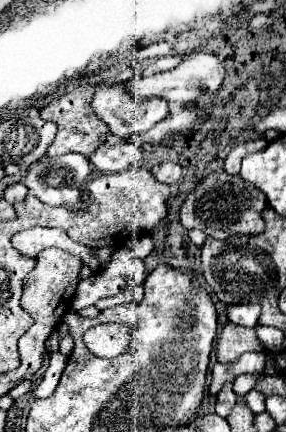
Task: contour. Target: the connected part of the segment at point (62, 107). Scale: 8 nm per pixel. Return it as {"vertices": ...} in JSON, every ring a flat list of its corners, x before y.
{"vertices":[[93,85,75,87,71,93,61,95,59,99,51,101,47,107,41,109,41,117,47,119,47,121,53,121,57,125,57,137,47,149,49,157,59,157,59,155,65,155,65,153,89,155,89,153,93,153,97,147,101,147,105,143,105,137,107,137,109,129,91,109,93,91,95,91]]}

